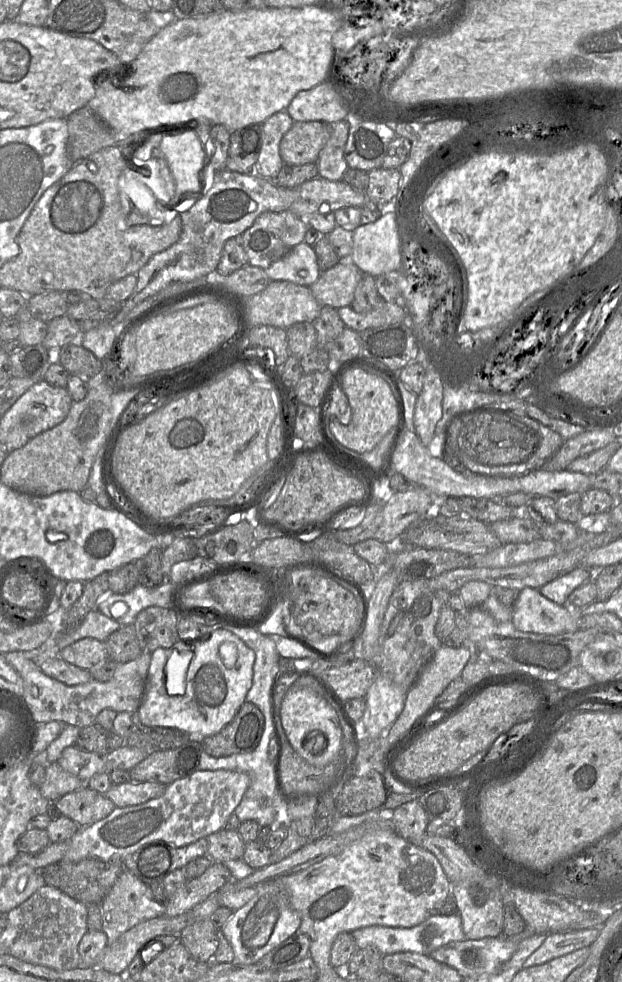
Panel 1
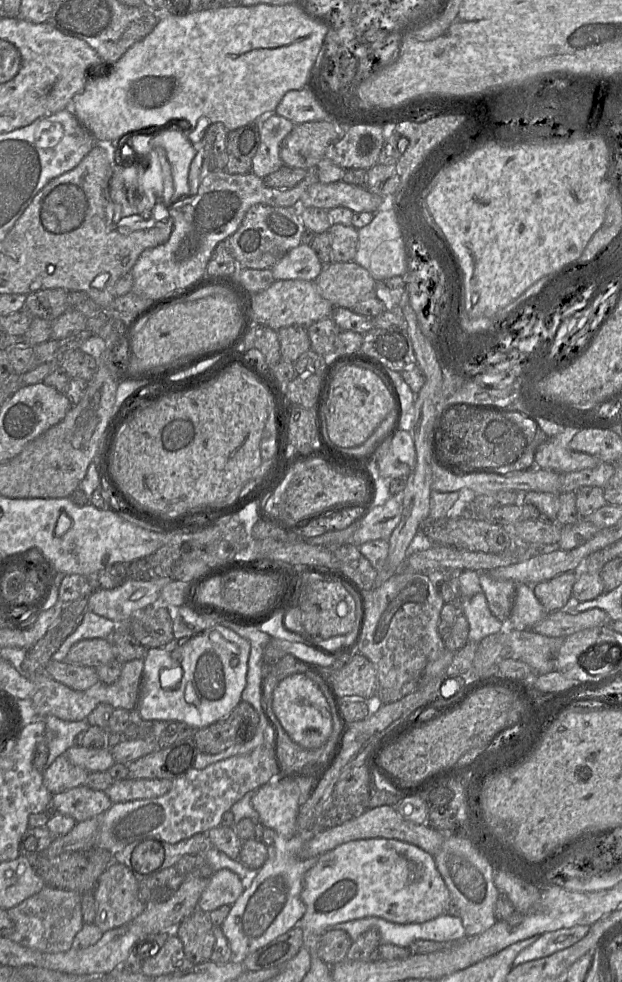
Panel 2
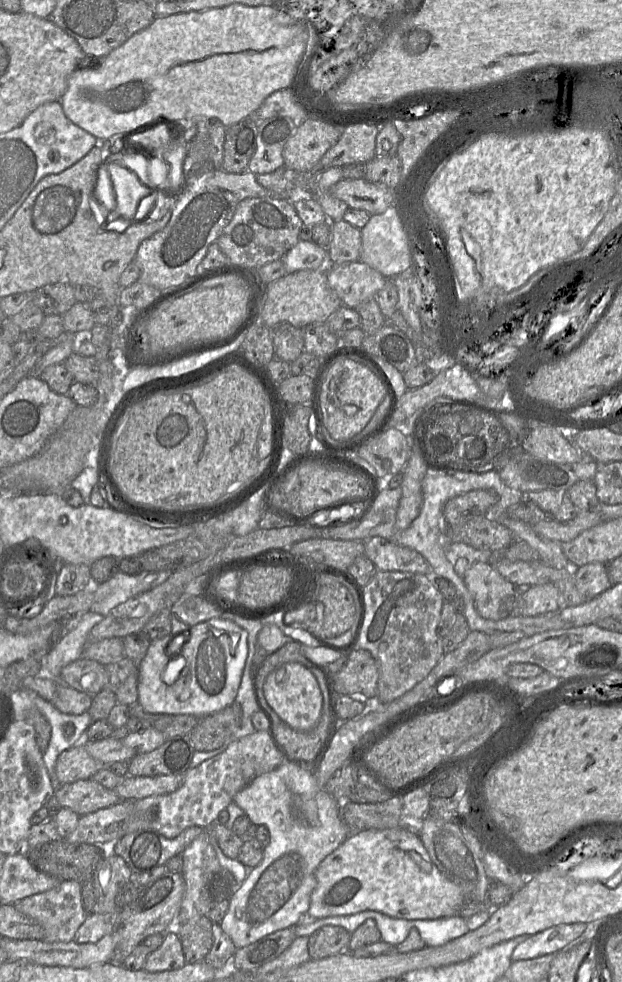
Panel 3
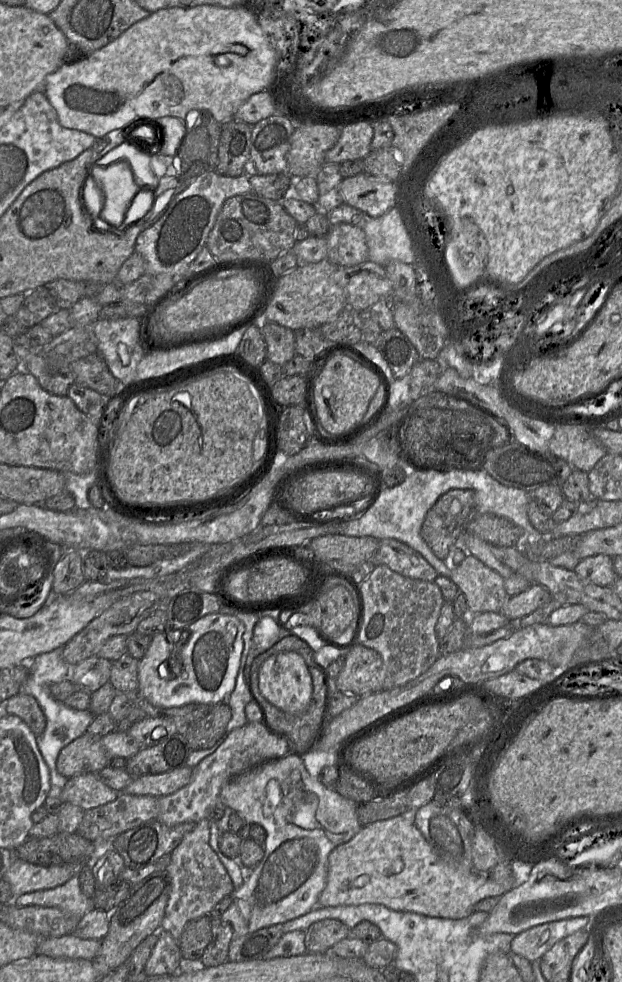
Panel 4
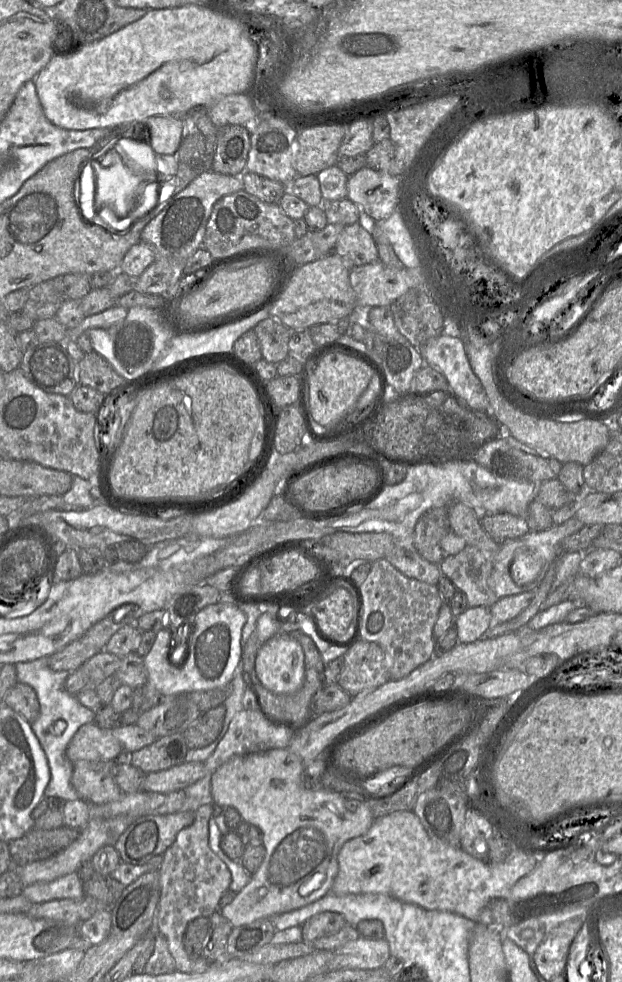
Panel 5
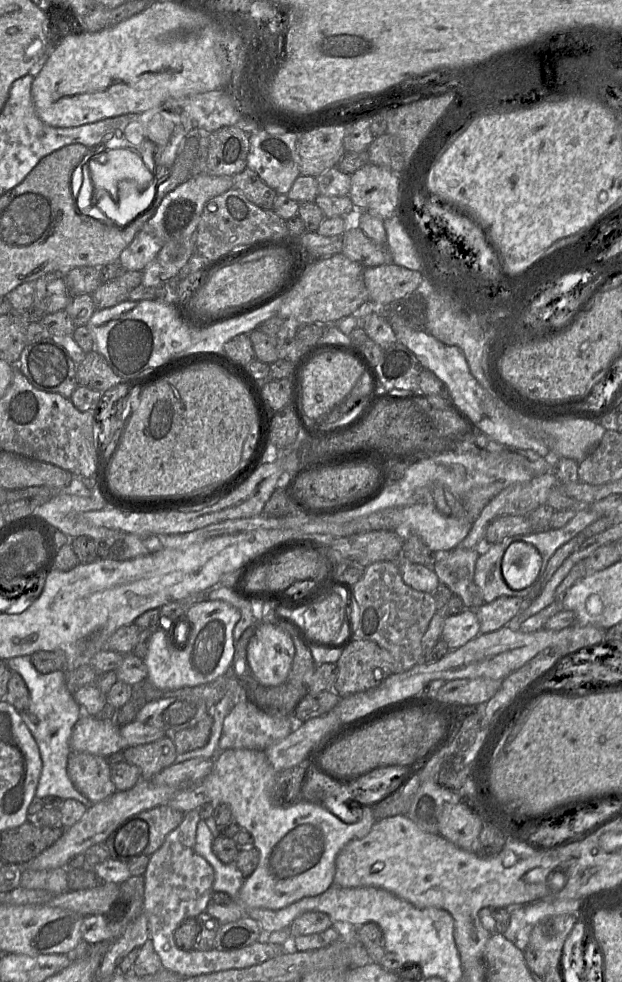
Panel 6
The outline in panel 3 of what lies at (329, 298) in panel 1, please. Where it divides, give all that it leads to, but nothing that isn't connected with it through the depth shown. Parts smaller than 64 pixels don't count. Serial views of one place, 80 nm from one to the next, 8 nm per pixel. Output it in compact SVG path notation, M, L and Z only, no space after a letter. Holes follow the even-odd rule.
M361 261L326 265L326 277L342 305L353 309L374 299L386 283L385 277Z

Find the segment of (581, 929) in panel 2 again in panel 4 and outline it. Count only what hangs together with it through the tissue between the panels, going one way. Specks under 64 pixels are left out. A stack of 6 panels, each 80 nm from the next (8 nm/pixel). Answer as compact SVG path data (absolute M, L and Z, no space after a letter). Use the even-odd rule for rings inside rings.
M580 916L540 924L516 934L511 942L511 952L530 962L542 956L561 939L588 927L589 917Z

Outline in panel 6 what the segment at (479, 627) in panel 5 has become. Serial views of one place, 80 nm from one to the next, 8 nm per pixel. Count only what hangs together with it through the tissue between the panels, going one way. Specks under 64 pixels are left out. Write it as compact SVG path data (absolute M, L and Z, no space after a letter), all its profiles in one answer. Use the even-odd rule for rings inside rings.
M465 609L461 614L447 616L444 621L442 639L450 650L465 645L480 634L480 625L474 609Z

